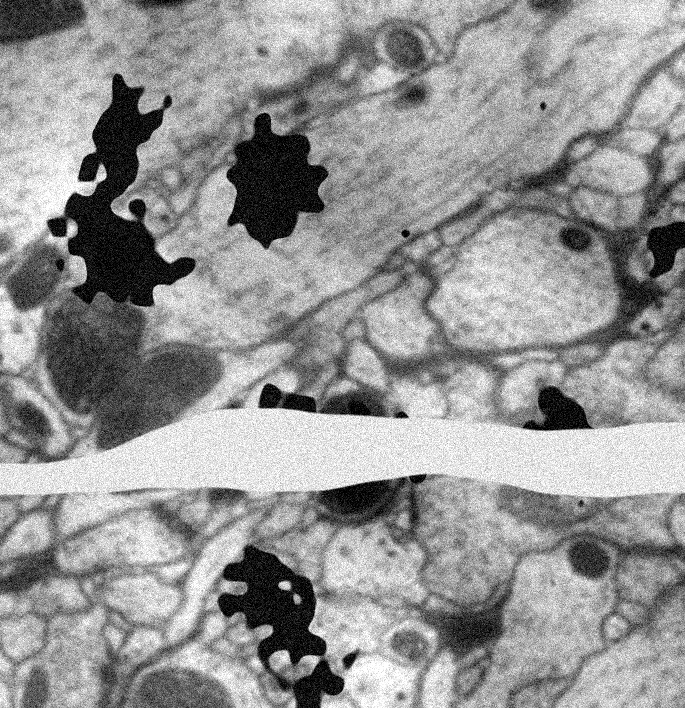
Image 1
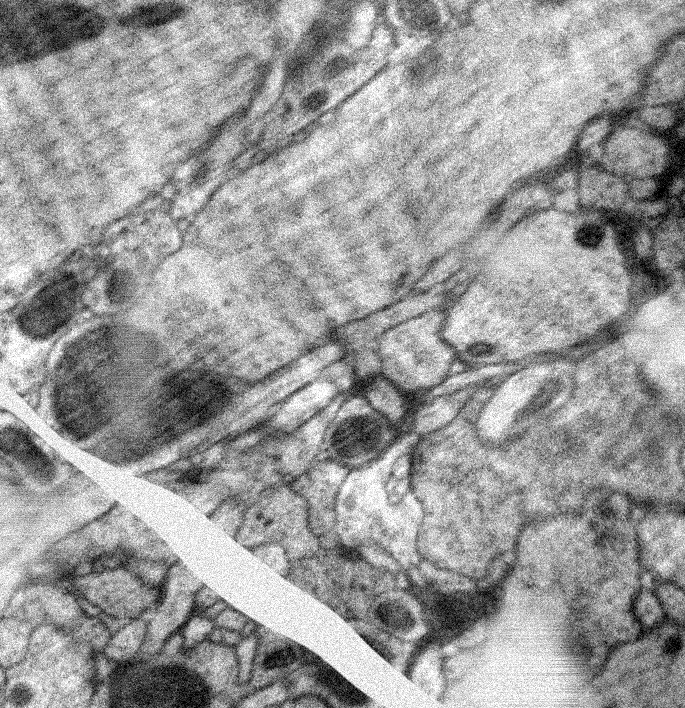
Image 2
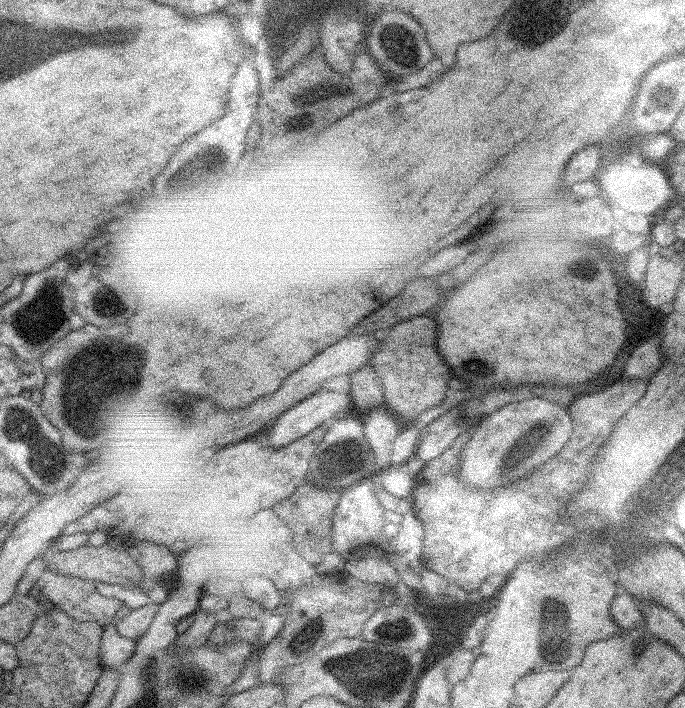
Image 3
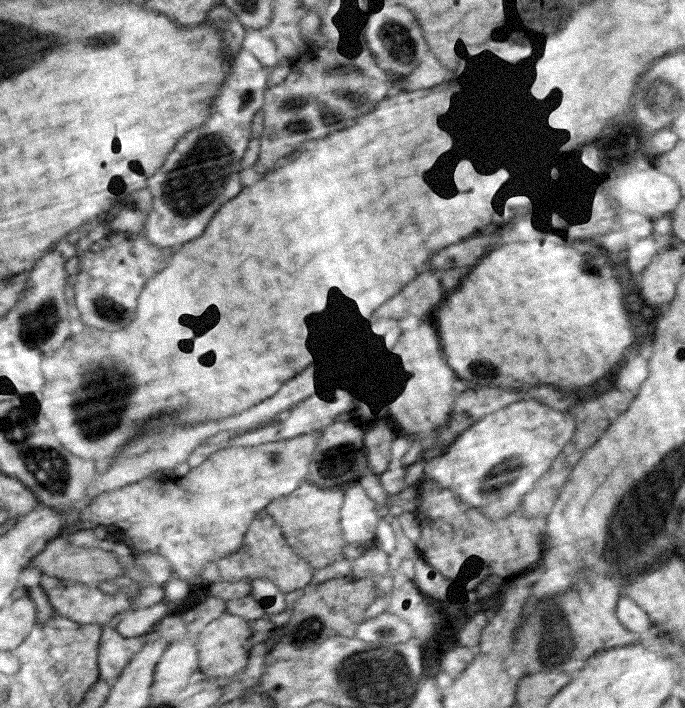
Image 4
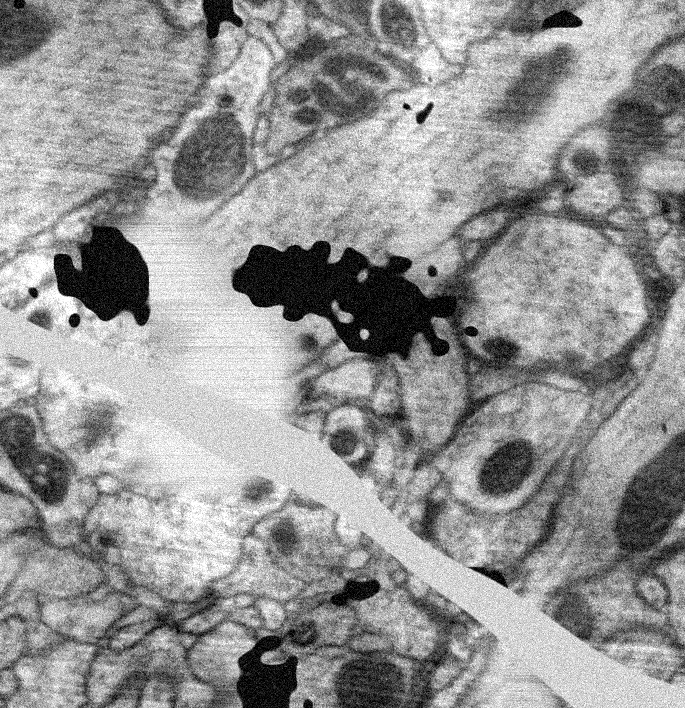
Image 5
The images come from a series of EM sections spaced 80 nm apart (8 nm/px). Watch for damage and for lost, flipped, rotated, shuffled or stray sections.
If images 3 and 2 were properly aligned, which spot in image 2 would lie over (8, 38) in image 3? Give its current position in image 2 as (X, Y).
(28, 19)

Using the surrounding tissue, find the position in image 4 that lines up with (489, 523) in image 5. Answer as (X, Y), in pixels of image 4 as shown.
(479, 539)

